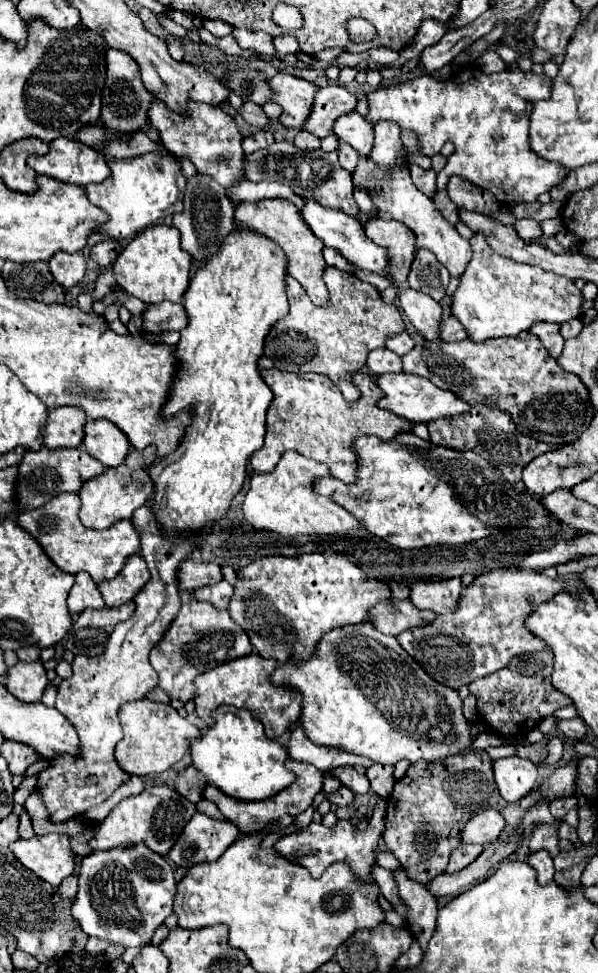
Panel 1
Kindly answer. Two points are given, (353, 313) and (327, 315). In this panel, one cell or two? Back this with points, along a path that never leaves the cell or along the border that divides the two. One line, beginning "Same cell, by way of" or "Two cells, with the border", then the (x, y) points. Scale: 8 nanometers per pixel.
Same cell, by way of (341, 318)

